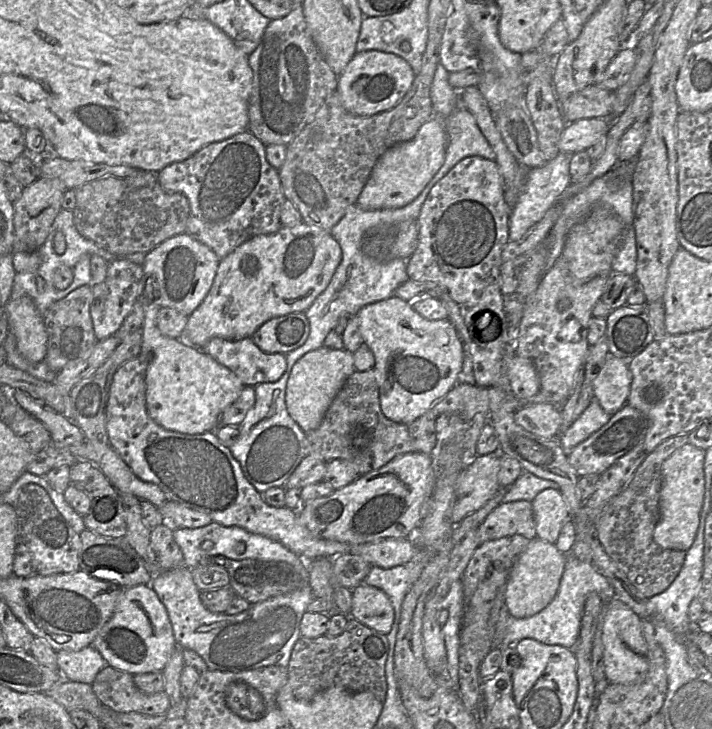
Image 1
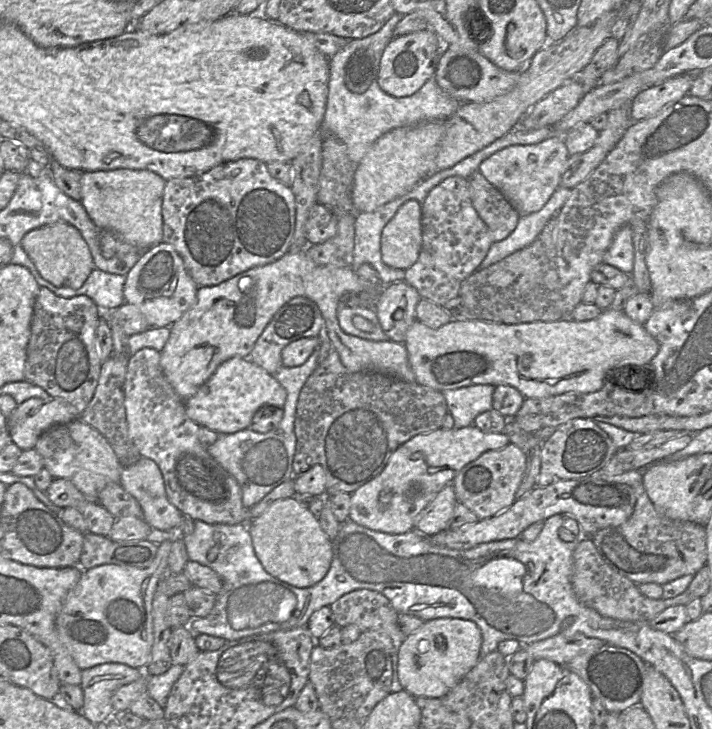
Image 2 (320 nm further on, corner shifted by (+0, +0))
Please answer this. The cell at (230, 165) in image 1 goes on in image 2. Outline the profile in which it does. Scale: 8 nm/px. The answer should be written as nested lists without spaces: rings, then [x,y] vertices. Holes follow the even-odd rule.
[[[239,159],[219,164],[201,175],[174,178],[166,181],[163,193],[162,216],[163,241],[172,245],[179,253],[187,272],[194,282],[199,287],[216,286],[249,269],[273,263],[290,250],[296,220],[295,198],[290,187],[281,184],[270,175],[267,164],[255,159]]]

